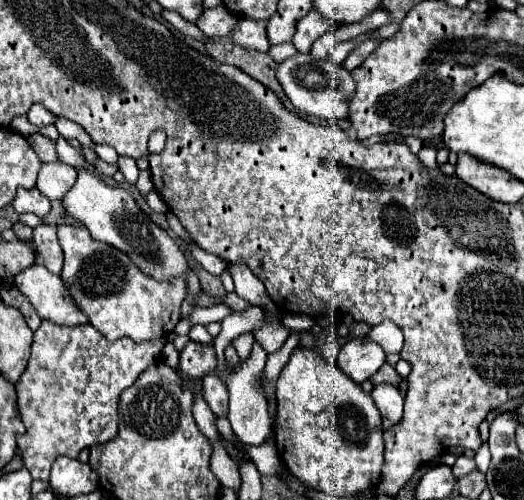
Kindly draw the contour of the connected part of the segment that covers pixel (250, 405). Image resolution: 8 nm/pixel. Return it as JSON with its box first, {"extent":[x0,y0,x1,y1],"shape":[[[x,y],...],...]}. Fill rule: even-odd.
{"extent":[224,342,272,446],"shape":[[[254,342],[254,348],[252,348],[252,356],[244,362],[240,362],[240,366],[236,368],[236,372],[226,372],[224,374],[224,380],[226,380],[226,386],[228,386],[228,392],[230,392],[230,412],[228,412],[228,420],[232,424],[232,430],[234,434],[248,446],[262,446],[270,432],[272,432],[272,418],[268,414],[268,404],[262,396],[262,390],[260,390],[260,374],[264,370],[264,364],[266,364],[266,350]]]}

